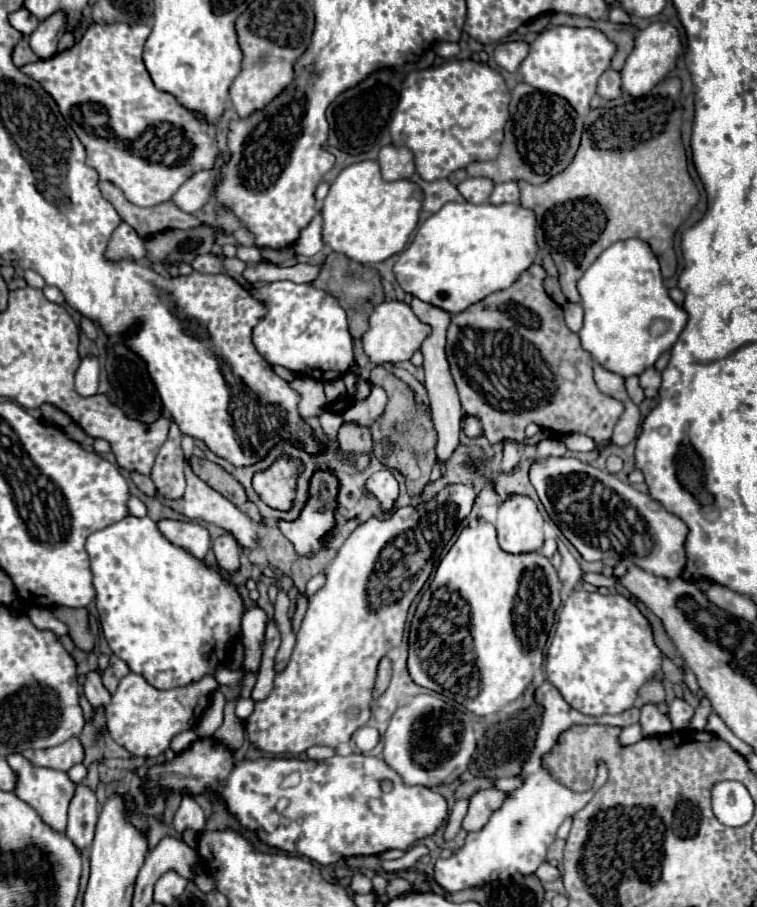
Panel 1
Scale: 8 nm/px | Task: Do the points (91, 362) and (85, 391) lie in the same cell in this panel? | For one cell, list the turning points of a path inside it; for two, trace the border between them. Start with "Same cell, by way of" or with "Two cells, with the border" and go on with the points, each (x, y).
Same cell, by way of (89, 377)

